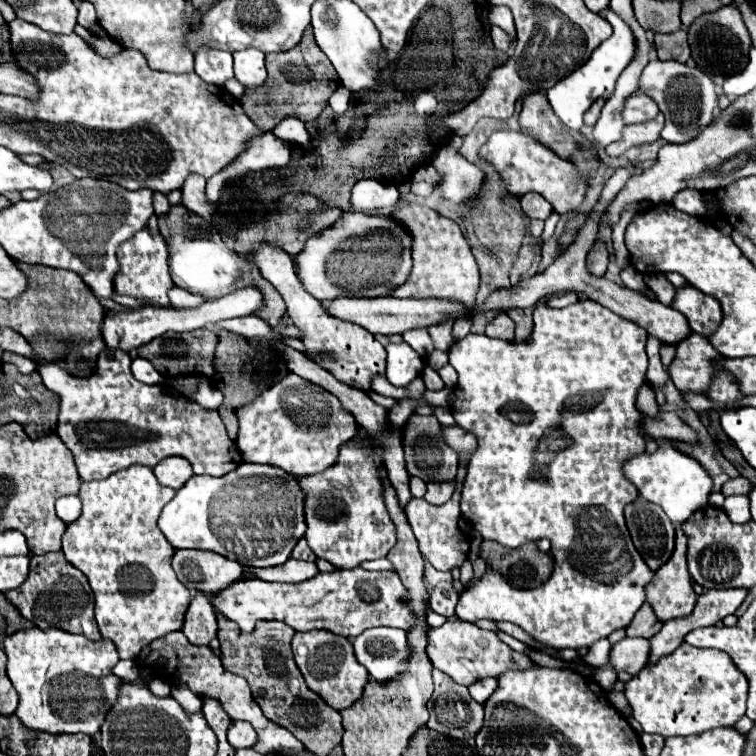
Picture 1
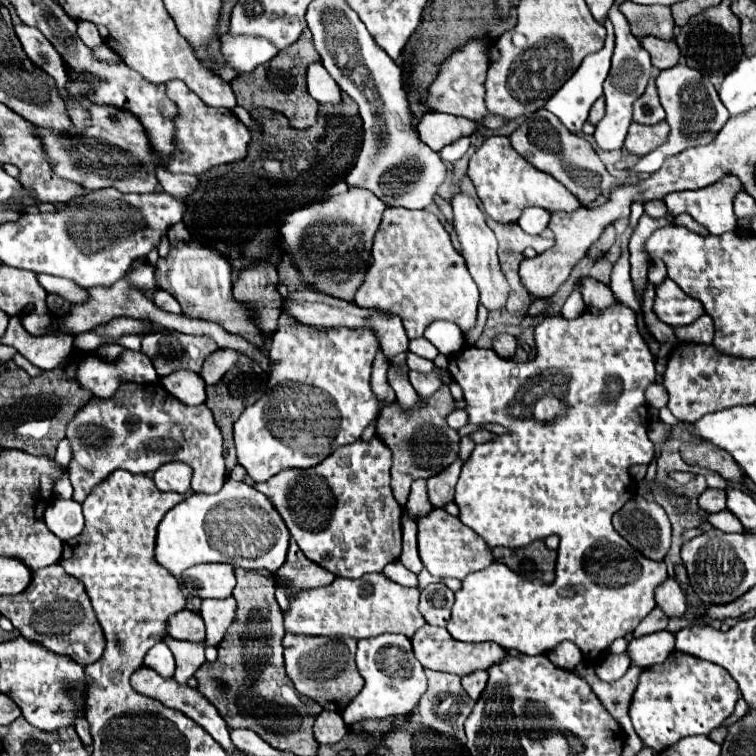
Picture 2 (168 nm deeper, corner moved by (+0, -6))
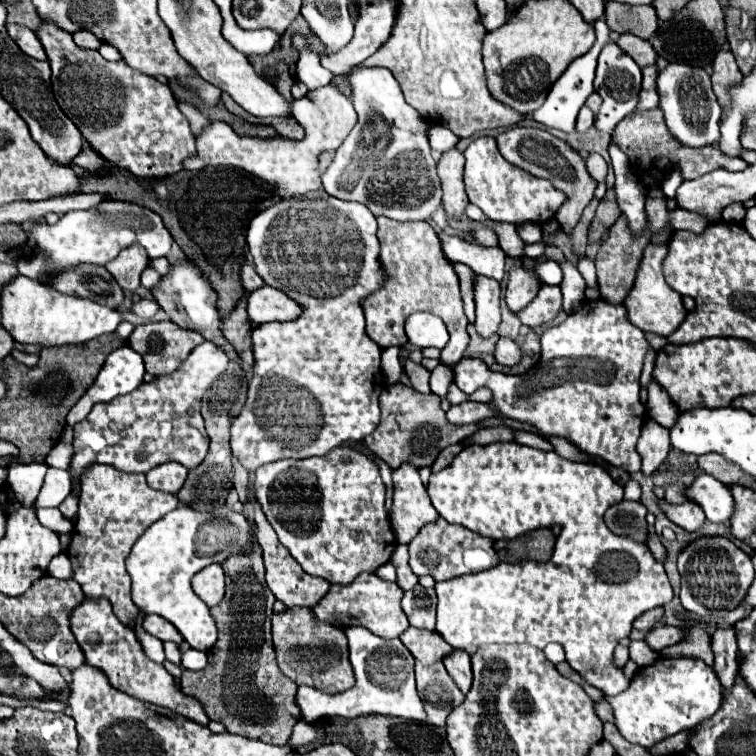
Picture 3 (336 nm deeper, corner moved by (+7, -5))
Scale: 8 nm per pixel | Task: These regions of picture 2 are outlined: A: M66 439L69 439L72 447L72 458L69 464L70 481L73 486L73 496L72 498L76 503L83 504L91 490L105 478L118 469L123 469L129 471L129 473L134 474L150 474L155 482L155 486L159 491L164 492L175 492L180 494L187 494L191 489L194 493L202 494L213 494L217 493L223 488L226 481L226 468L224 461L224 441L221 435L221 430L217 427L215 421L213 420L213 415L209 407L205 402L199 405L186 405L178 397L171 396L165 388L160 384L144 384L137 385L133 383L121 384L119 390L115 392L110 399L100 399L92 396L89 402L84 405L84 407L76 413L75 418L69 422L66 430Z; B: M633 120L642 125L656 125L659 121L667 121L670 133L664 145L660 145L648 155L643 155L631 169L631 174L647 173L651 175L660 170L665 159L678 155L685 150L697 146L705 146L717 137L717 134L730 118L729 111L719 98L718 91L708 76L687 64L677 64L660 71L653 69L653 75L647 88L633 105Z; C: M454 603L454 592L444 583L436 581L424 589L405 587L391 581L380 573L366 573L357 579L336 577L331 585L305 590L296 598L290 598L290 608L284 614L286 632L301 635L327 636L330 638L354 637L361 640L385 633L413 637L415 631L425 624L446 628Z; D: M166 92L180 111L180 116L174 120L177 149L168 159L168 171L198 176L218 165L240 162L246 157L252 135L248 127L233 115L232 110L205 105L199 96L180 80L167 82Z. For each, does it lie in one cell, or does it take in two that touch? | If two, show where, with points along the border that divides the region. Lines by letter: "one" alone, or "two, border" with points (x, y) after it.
A: two, border (151, 475), (162, 464), (181, 461), (191, 470), (190, 488)
B: two, border (660, 71), (654, 77), (660, 105), (665, 114), (664, 120)
C: two, border (420, 590), (417, 610), (426, 623)
D: one

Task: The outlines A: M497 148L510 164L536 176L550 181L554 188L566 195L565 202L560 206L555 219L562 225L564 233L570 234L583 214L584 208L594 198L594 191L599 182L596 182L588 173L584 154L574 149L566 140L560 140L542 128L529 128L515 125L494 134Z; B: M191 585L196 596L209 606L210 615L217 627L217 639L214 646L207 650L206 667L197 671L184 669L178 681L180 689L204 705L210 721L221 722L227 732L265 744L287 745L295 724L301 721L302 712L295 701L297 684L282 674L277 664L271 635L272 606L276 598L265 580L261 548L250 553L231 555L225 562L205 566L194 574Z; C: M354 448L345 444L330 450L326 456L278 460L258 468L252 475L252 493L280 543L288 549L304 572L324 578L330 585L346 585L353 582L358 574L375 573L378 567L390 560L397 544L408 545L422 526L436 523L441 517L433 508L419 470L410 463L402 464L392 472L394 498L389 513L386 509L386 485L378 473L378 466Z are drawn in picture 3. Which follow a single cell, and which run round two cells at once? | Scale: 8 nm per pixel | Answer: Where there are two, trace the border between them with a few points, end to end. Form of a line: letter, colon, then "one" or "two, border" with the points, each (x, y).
A: one
B: two, border (221, 563), (221, 568), (225, 575), (224, 592), (217, 604), (209, 607)
C: two, border (389, 513), (389, 522), (393, 529), (395, 540), (398, 543)

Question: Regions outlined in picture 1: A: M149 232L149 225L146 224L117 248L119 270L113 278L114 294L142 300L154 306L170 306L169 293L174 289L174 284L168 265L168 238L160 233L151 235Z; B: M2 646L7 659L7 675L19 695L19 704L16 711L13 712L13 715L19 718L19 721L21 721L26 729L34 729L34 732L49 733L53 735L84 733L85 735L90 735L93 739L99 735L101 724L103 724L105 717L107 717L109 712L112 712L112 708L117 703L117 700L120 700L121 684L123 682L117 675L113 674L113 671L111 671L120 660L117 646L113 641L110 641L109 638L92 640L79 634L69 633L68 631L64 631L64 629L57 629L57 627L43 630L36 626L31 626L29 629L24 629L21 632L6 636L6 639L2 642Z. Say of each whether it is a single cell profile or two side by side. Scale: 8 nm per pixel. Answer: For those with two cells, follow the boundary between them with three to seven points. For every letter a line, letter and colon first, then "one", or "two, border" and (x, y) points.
A: one
B: one

